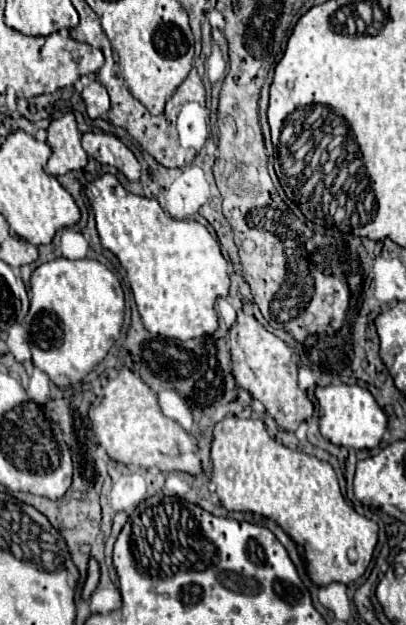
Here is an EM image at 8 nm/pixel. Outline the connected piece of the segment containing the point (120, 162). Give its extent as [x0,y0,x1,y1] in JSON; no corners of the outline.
[83,134,139,180]

